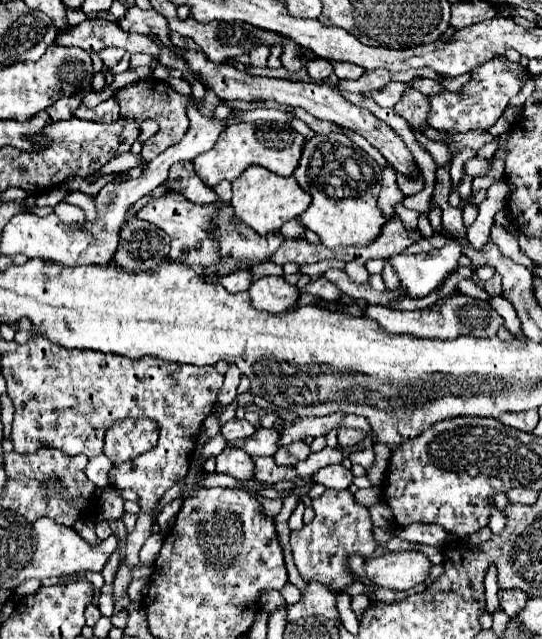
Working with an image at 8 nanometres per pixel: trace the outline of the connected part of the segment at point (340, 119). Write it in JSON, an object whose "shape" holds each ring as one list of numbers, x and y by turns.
{"shape":[[168,47,170,55,184,59,188,71,192,77,198,77,204,87,212,89,220,99,232,101,232,99,244,99,244,101,278,101,284,105,292,107,302,107,316,119,326,119,336,125,342,125,346,129,352,129,360,133,372,147,376,147,392,167,402,173,408,179,414,179,418,175,418,165,410,153,410,149,404,145,404,141,378,117,374,117,370,111,352,105,344,97,340,97,332,87,316,81,288,81,288,79,268,79,268,77,256,77,246,71,238,71,228,63,212,63,202,51,192,51,192,49,178,49,178,47]]}

